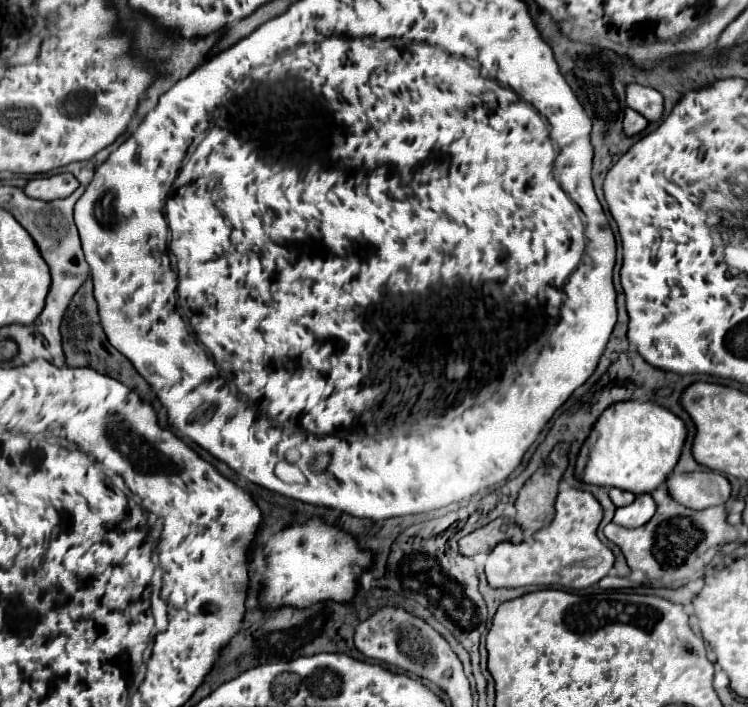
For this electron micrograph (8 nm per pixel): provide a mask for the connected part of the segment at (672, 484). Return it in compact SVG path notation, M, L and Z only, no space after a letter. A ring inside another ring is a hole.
M714 471L672 473L668 477L668 489L678 503L690 509L708 509L714 505L726 505L732 495L728 479Z

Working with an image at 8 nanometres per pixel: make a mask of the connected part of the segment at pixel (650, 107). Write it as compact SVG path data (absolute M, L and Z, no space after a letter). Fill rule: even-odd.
M638 83L626 85L626 105L642 113L646 119L658 119L662 115L662 95Z

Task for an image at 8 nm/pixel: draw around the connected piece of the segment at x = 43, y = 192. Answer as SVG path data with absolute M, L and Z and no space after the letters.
M58 173L50 177L40 177L32 179L24 191L30 193L30 197L42 199L42 201L52 201L52 199L62 199L66 195L72 195L78 189L78 179L72 173Z

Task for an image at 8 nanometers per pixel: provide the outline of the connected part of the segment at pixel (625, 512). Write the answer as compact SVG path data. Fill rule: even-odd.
M646 493L646 495L638 495L634 499L634 503L626 505L626 507L618 507L616 515L614 515L614 523L634 529L634 527L646 525L654 517L654 513L656 513L656 505L654 505L652 497Z

